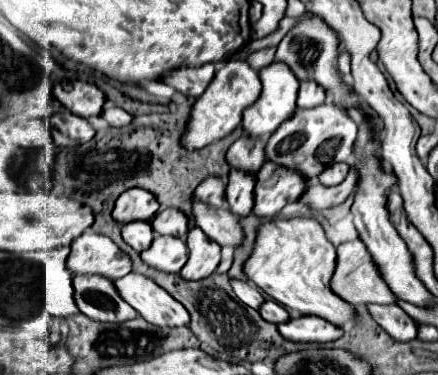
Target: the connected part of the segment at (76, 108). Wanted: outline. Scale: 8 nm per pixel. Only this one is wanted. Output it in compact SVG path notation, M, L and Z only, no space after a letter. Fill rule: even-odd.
M60 82L54 86L54 96L72 114L82 116L82 118L98 116L102 112L102 104L104 104L104 92L86 82L72 82L72 84ZM66 86L70 86L70 90Z

